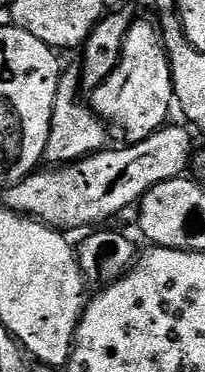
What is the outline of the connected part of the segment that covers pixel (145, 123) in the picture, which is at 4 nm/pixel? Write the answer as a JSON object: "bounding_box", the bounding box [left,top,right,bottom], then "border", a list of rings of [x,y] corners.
{"bounding_box":[89,17,175,143],"border":[[[136,17],[131,23],[129,32],[123,41],[123,57],[119,59],[119,65],[115,71],[103,81],[99,86],[94,87],[90,91],[89,105],[94,110],[97,117],[103,119],[108,127],[123,130],[123,134],[128,143],[140,142],[149,136],[153,136],[158,130],[162,130],[168,125],[167,118],[173,114],[173,103],[175,101],[175,93],[173,92],[173,76],[169,68],[169,60],[167,53],[163,47],[163,39],[161,30],[154,21],[151,22],[147,18]]]}

